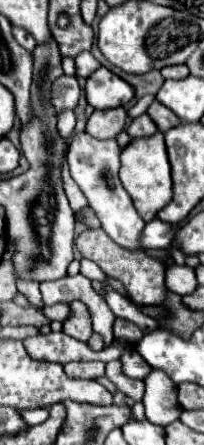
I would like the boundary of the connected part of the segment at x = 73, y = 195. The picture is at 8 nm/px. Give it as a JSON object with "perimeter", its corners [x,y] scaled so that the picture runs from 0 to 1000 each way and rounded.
{"perimeter":[[[319,351],[319,369],[309,369],[309,378],[299,378],[299,400],[309,400],[309,413],[319,413],[319,436],[328,436],[328,449],[338,449],[348,467],[358,467],[368,476],[387,476],[397,467],[417,467],[417,463],[426,463],[426,449],[417,449],[417,440],[407,440],[397,422],[377,422],[377,413],[358,409],[358,400],[348,400],[348,391],[338,391],[328,351]]]}

